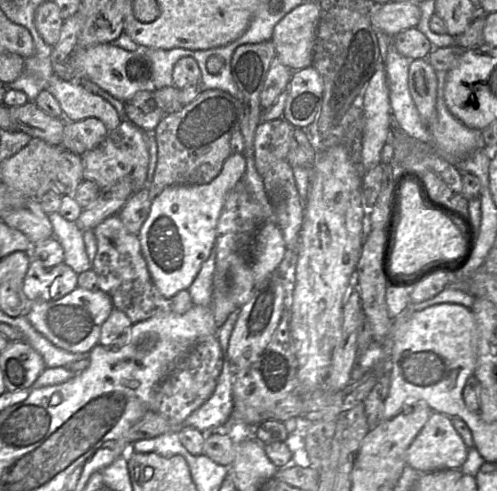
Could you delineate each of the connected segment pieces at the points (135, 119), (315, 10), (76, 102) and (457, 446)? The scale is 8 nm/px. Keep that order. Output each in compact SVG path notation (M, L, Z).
M140 91L124 103L126 119L146 132L154 132L164 112L157 105L153 91Z
M304 1L288 12L274 27L271 41L276 57L291 71L307 68L313 63L317 26L320 18L318 1Z
M54 73L46 90L59 102L66 121L97 118L109 132L118 128L122 122L108 101L91 93L78 81L65 81Z
M433 412L406 452L406 464L421 472L461 469L468 448L449 416Z

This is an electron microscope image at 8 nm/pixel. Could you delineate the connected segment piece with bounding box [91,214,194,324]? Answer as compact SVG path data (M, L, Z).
M118 214L111 215L93 228L97 252L91 263L97 275L98 289L107 293L114 308L123 311L134 324L154 316L168 313L185 313L194 305L188 290L172 297L163 296L150 275L143 256L138 235L130 233Z

